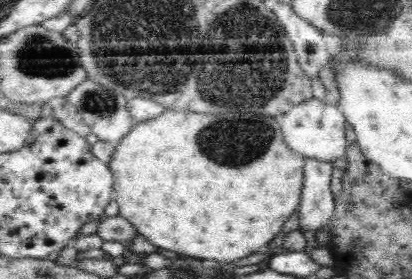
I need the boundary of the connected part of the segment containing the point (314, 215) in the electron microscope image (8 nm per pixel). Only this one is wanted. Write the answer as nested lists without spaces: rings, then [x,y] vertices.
[[[307,158],[305,161],[303,189],[298,207],[298,229],[321,231],[334,213],[334,195],[330,183],[337,171],[331,162]]]

